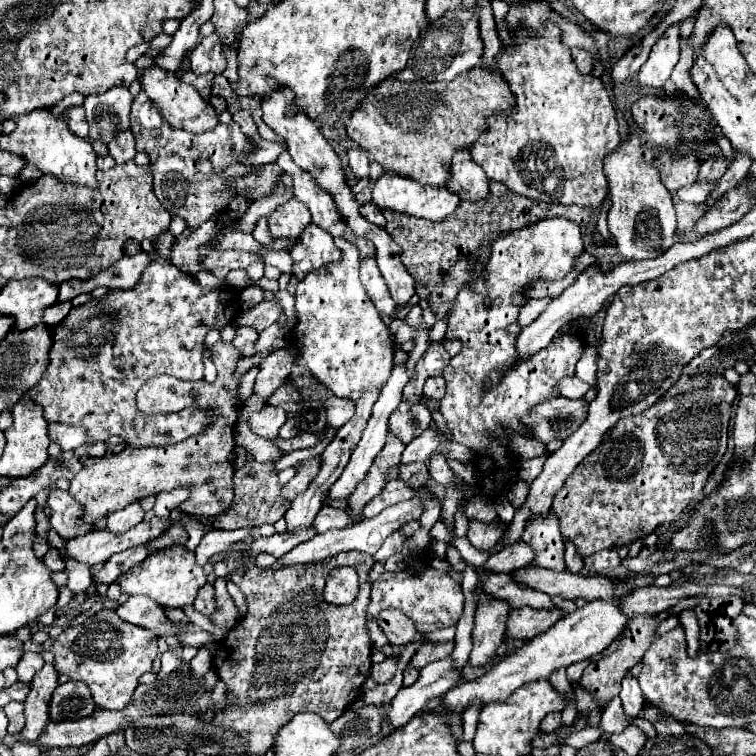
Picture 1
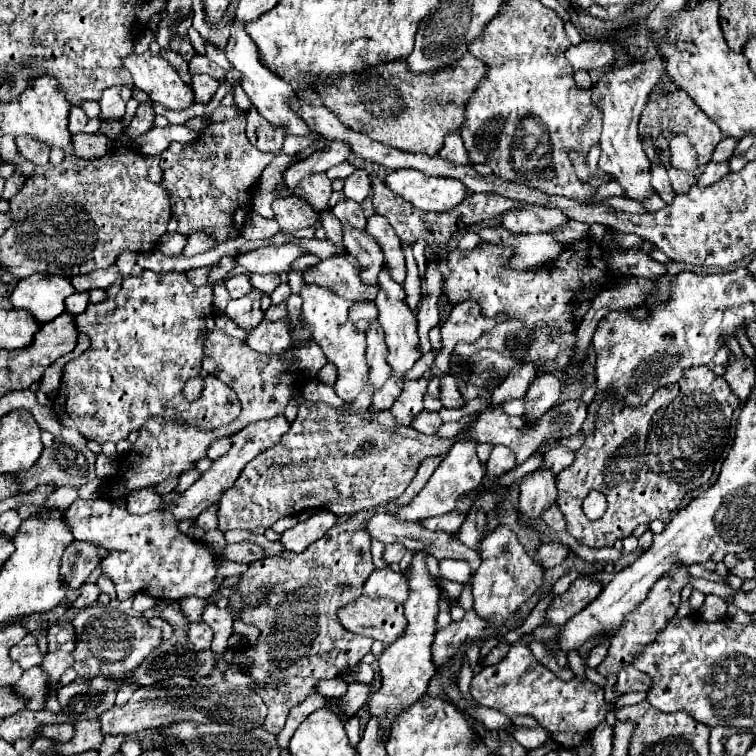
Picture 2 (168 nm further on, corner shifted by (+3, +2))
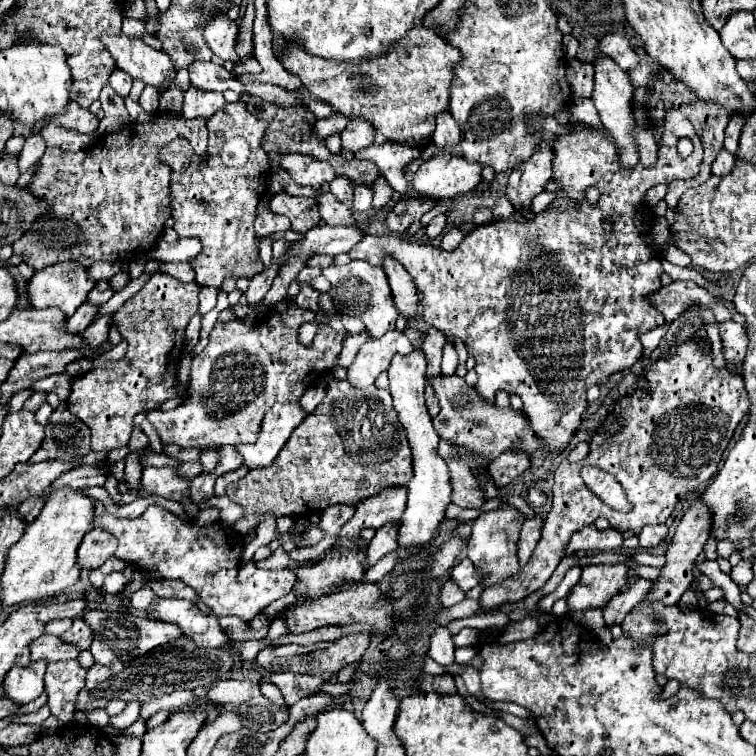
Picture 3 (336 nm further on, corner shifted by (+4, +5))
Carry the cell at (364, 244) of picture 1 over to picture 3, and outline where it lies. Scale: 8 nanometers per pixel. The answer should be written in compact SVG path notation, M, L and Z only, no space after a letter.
M337 176L333 182L331 182L331 192L335 194L335 198L343 204L347 204L347 208L353 206L353 184L351 184L351 178L347 176Z

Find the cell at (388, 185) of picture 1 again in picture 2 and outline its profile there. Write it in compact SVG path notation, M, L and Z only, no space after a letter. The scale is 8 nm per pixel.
M396 169L386 175L384 185L396 195L400 195L404 201L412 203L414 207L422 211L436 211L436 213L450 211L466 197L466 185L462 181L450 179L450 177L428 177L416 169Z

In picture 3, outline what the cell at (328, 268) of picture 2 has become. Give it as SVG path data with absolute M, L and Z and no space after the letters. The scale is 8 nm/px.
M351 260L347 266L325 268L323 276L331 282L331 298L335 300L335 304L339 304L343 314L353 314L361 318L367 330L373 334L373 338L381 338L387 330L395 330L397 312L391 300L391 288L383 268L375 268L363 260Z

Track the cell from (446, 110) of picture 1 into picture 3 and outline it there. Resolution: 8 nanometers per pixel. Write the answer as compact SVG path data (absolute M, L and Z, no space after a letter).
M417 20L405 38L391 44L381 54L357 60L323 60L289 42L283 52L283 68L301 78L303 86L319 100L333 106L347 118L365 116L387 140L425 146L435 128L435 116L449 106L449 86L453 80L451 66L459 60L459 50L447 44L433 30Z

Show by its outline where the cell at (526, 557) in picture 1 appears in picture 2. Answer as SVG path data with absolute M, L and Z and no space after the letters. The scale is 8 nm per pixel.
M544 543L544 545L540 545L540 547L536 549L536 555L538 555L542 567L544 567L544 569L550 569L550 567L562 563L562 559L568 555L568 549L562 547L560 543L552 543L552 545Z

